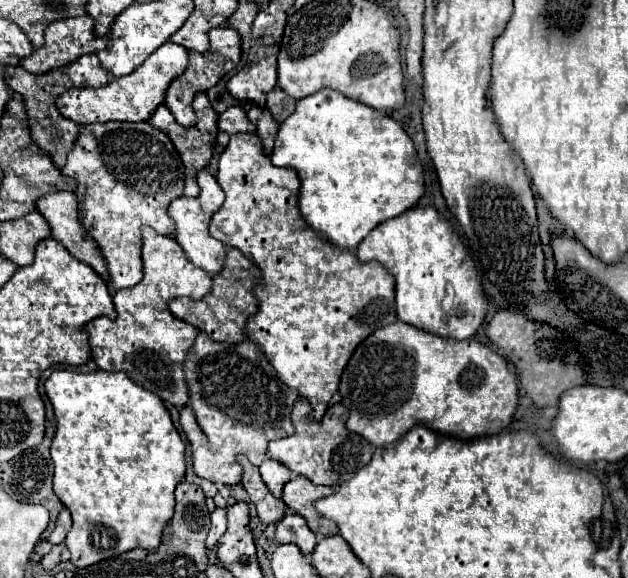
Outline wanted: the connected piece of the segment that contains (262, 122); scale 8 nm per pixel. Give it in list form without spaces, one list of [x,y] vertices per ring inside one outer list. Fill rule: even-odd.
[[[260,108],[262,110],[261,116],[256,122],[256,136],[262,140],[262,146],[264,146],[264,154],[270,156],[272,154],[272,144],[274,144],[274,136],[276,136],[276,130],[278,130],[278,124],[272,120],[270,112],[266,108]]]

